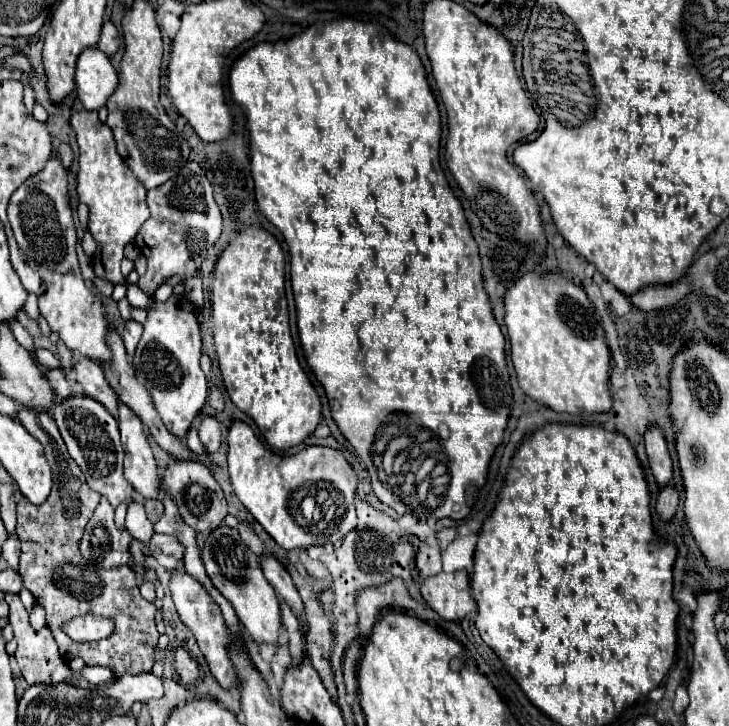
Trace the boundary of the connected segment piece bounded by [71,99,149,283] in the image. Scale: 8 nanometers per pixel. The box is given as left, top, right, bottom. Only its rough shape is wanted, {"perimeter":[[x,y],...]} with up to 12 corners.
{"perimeter":[[79,99],[77,193],[97,241],[95,277],[123,283],[123,249],[147,221],[147,191],[111,129]]}

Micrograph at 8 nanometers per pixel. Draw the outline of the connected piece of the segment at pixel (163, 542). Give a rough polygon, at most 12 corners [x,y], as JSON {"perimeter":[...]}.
{"perimeter":[[155,533],[147,555],[171,571],[183,559],[175,537]]}

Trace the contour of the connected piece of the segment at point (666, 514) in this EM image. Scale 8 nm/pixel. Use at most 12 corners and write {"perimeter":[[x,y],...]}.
{"perimeter":[[673,485],[657,497],[657,515],[663,523],[673,519],[679,497]]}

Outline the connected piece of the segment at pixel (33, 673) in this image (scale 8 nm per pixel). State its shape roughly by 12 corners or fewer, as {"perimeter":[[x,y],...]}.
{"perimeter":[[19,595],[11,609],[17,665],[29,685],[61,683],[69,669],[49,629],[35,633]]}

